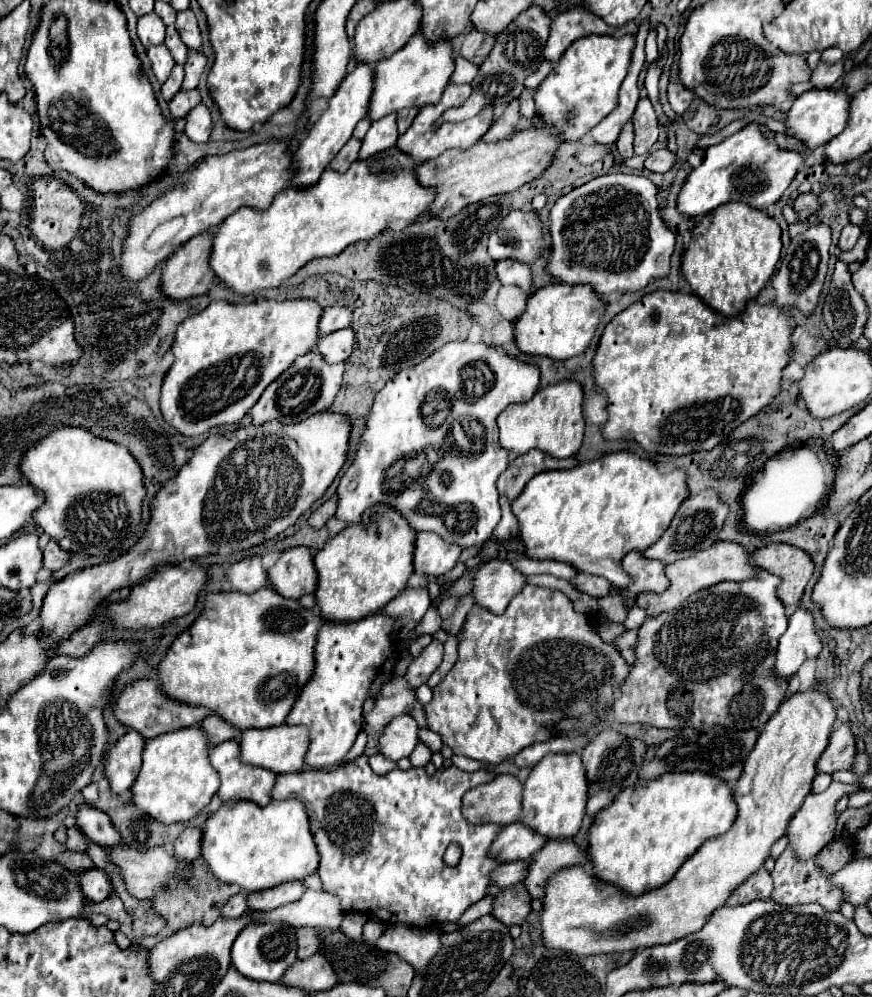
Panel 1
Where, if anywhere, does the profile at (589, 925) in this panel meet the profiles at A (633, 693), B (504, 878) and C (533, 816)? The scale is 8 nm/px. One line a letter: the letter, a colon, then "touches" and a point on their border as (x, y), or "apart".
A: touches (772, 714)
B: apart
C: apart

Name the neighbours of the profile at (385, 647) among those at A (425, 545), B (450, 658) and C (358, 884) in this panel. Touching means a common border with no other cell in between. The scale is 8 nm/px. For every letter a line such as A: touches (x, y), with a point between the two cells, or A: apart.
A: apart
B: apart
C: touches (321, 768)

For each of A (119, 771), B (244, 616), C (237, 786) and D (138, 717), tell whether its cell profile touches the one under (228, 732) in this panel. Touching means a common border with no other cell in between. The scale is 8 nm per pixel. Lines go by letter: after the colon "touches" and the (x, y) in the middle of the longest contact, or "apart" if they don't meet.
A: apart
B: touches (227, 722)
C: touches (225, 740)
D: touches (203, 718)

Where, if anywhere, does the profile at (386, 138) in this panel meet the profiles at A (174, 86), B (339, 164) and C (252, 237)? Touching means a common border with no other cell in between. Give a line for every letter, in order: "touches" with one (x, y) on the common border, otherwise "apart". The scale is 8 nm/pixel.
A: apart
B: touches (359, 149)
C: touches (376, 153)

